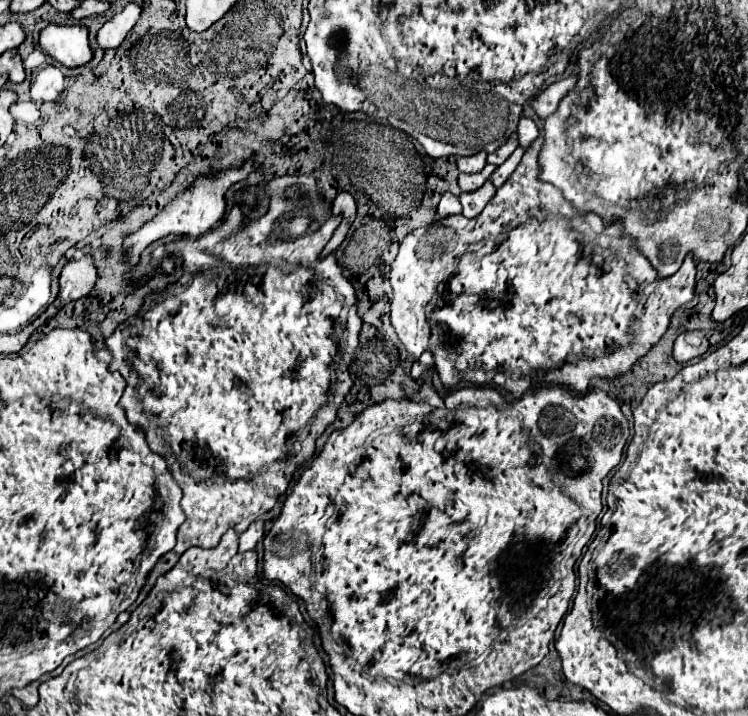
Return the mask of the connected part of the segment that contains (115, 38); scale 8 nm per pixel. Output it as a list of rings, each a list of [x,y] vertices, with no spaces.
[[[128,4],[120,14],[110,18],[98,32],[100,48],[104,48],[104,50],[106,48],[118,48],[122,44],[122,40],[126,38],[126,34],[138,22],[140,12],[142,12],[142,8],[138,4]]]

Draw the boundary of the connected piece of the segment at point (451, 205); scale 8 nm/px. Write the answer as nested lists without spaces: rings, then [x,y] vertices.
[[[444,194],[440,204],[438,204],[438,216],[440,218],[448,218],[448,216],[454,216],[454,214],[460,214],[462,212],[462,206],[458,202],[458,198],[454,194]]]

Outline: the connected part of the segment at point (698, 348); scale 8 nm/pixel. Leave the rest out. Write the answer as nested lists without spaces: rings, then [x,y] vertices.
[[[692,330],[692,332],[682,332],[676,342],[674,342],[674,352],[672,352],[672,358],[680,364],[684,362],[690,362],[698,356],[704,356],[708,352],[708,338],[698,332],[698,330]]]

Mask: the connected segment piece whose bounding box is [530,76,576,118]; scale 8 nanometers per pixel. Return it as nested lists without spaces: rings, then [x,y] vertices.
[[[570,76],[570,78],[566,78],[566,80],[558,80],[558,82],[546,86],[546,88],[530,102],[530,106],[532,106],[534,112],[536,112],[536,116],[538,116],[538,118],[546,118],[546,116],[554,114],[556,108],[558,108],[558,102],[562,100],[562,96],[566,96],[566,92],[568,92],[570,88],[574,88],[574,84],[576,84],[576,78]]]

